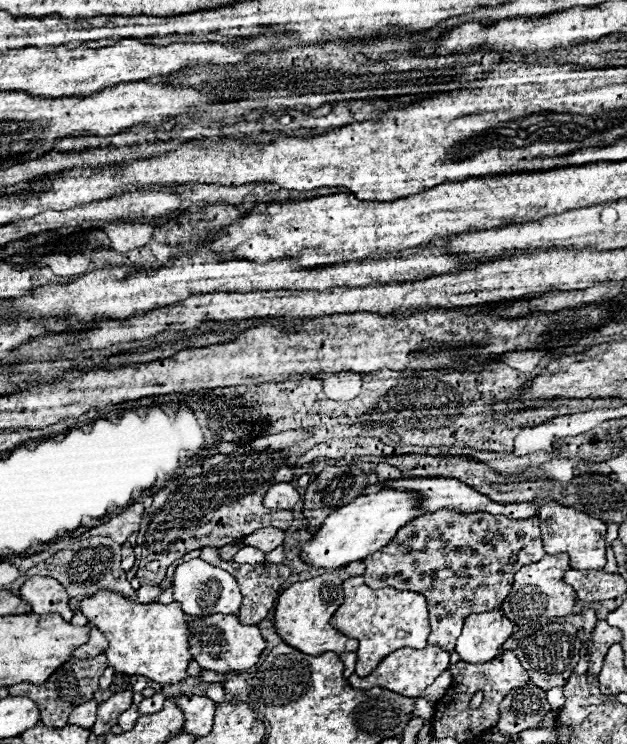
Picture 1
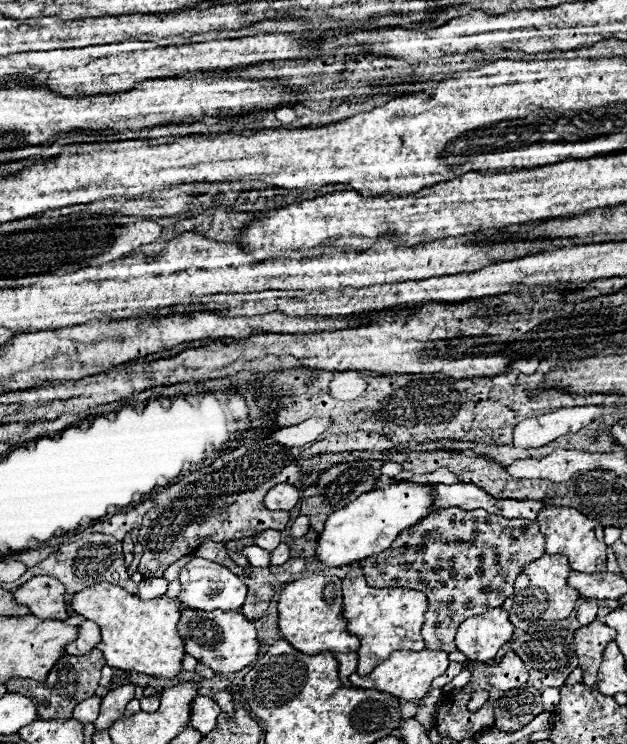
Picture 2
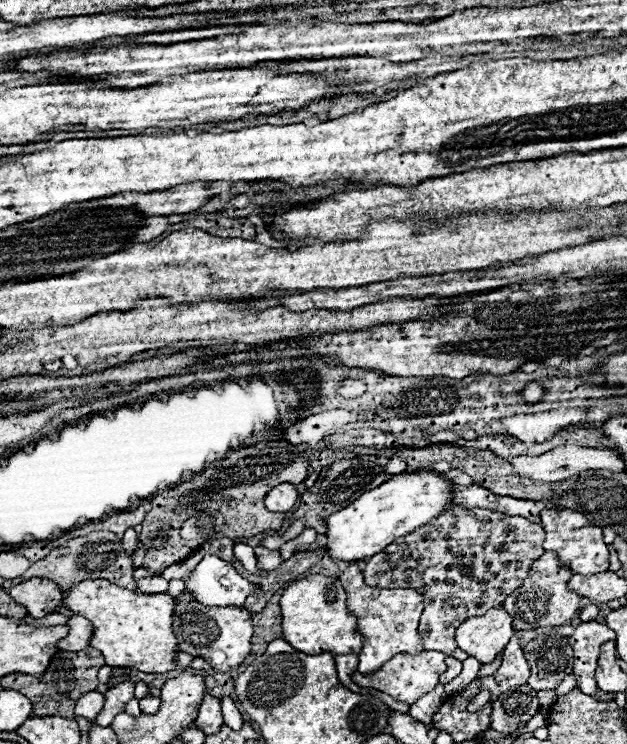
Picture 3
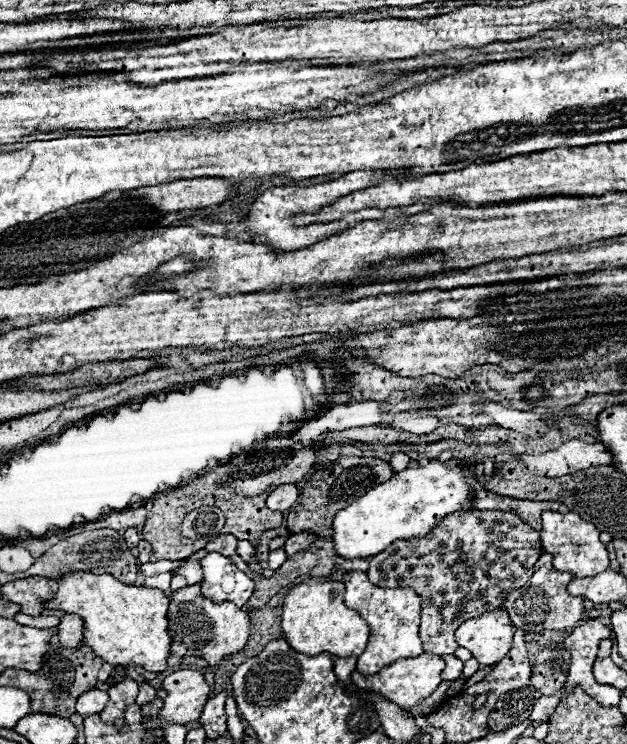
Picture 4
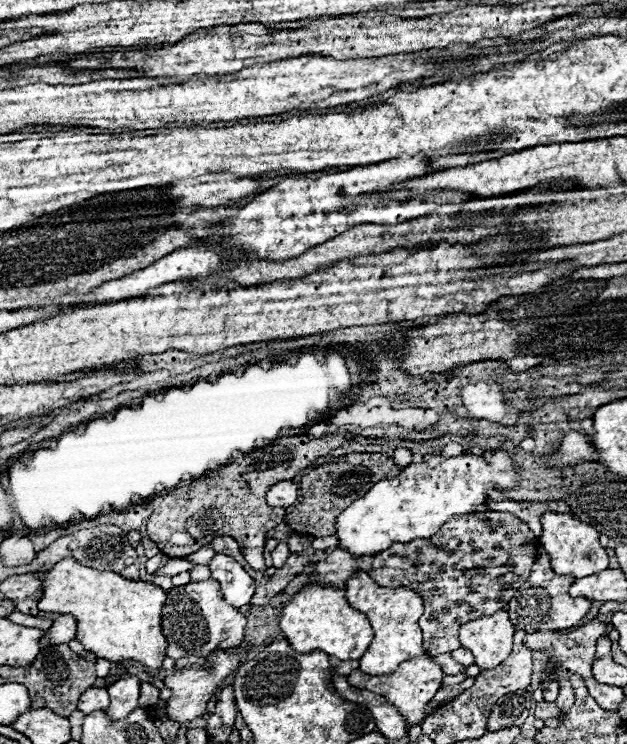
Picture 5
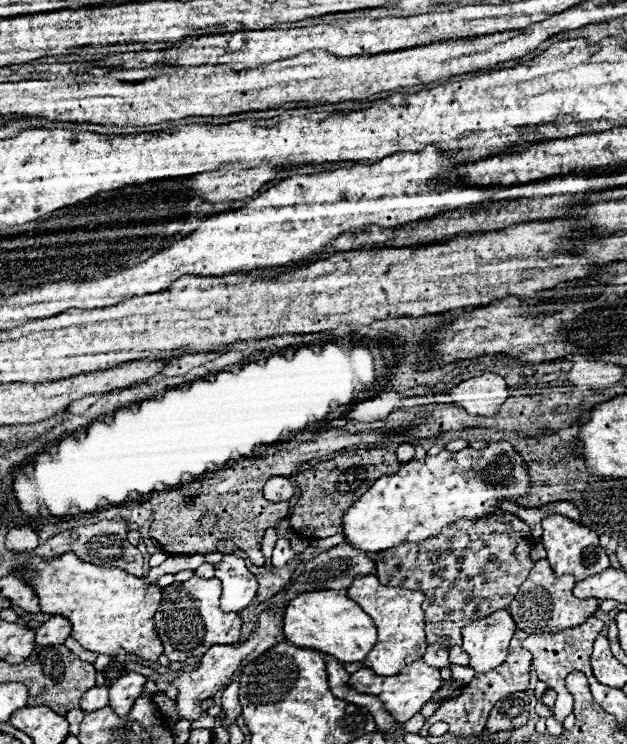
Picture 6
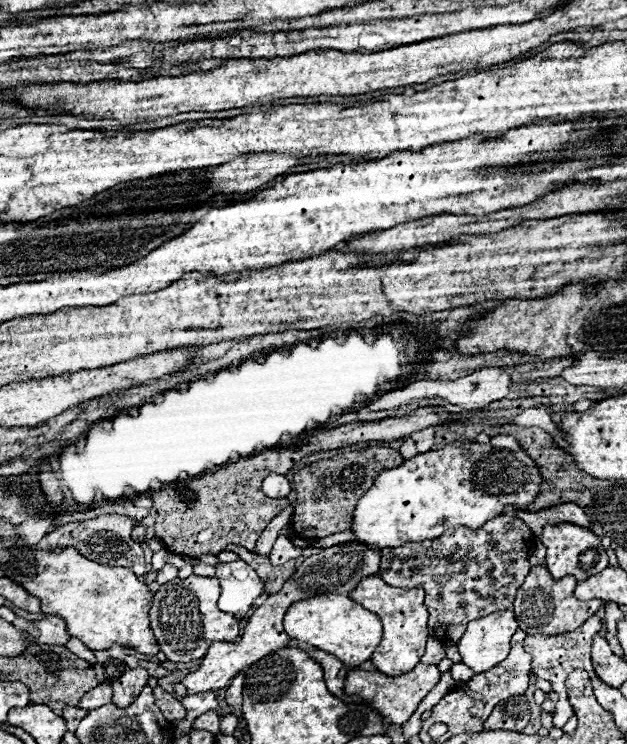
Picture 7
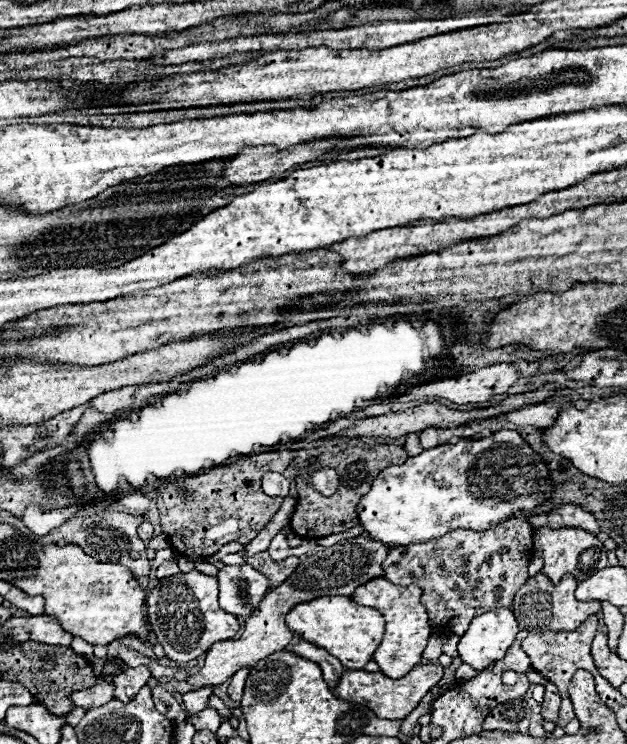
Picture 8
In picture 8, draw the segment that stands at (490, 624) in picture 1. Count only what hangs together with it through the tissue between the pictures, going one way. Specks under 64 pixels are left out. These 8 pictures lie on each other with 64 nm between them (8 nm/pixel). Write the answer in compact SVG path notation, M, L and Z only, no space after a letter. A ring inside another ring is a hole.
M498 608L476 616L458 642L458 654L474 670L502 660L518 634L518 622L510 608Z

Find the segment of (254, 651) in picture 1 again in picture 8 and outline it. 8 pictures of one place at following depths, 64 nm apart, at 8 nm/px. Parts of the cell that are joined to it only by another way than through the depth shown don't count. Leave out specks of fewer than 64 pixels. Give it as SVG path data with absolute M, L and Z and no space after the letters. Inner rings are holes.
M196 570L184 574L178 572L170 578L160 580L146 600L148 620L156 634L158 644L162 644L166 656L174 662L190 662L208 652L214 642L234 638L240 624L236 616L224 612L218 606L218 580L214 576L200 574Z

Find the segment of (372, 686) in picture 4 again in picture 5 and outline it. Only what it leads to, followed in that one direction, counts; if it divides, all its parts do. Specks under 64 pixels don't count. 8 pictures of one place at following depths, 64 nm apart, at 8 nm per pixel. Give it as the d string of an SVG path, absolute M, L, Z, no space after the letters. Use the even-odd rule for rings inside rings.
M424 654L424 656L418 656L418 658L406 660L392 674L384 674L384 676L370 676L370 674L364 674L360 670L354 670L348 676L348 682L352 686L356 686L358 690L370 690L370 692L376 692L376 694L384 696L390 704L394 704L400 710L400 714L410 724L422 724L422 720L426 718L426 714L424 714L426 704L432 700L432 696L440 688L440 682L442 682L442 666L436 664L432 658L428 658Z

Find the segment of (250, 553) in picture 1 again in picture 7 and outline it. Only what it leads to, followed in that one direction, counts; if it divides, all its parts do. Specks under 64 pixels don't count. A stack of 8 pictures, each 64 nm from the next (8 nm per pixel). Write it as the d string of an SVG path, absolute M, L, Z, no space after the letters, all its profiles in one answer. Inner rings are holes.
M278 536L278 540L274 542L274 548L270 552L270 562L272 566L282 566L292 558L300 558L302 550L294 548L294 544L290 542L288 536Z

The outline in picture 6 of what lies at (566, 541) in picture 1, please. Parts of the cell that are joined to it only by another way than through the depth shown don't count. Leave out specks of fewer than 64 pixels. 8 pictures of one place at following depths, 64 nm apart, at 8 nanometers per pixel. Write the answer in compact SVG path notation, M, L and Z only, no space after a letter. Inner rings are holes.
M550 514L542 520L542 528L544 528L542 544L548 552L548 562L550 562L552 570L556 572L556 576L572 574L576 580L584 580L610 566L608 556L598 542L598 534L594 530L590 530L588 526L582 526L580 522L574 522L560 514Z

